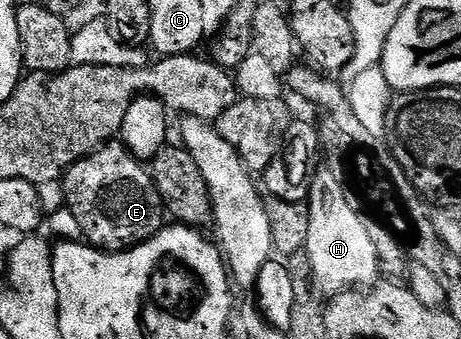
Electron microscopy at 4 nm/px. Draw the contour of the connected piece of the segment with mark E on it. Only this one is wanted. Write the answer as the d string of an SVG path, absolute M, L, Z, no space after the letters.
M115 138L84 159L77 160L60 183L66 195L66 208L74 215L74 220L82 231L81 239L90 247L99 248L101 252L126 252L129 248L150 240L164 227L162 199L156 190L154 179L150 177L147 165L137 160L121 139Z

